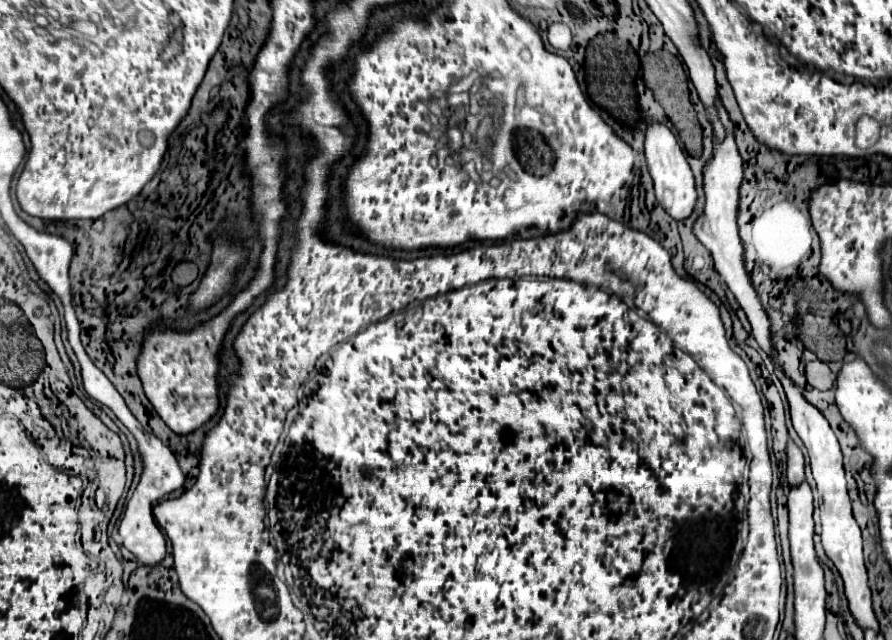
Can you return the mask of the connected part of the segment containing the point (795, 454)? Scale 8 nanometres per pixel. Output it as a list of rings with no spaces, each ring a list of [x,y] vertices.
[[[790,440],[786,446],[786,454],[788,454],[788,484],[794,486],[798,484],[798,480],[804,478],[804,456],[800,452],[800,448]]]

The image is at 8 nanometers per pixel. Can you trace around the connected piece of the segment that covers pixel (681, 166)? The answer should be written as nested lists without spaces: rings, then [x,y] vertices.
[[[646,120],[646,140],[644,140],[644,150],[646,150],[646,162],[650,176],[654,180],[654,190],[660,206],[674,218],[674,220],[684,220],[692,214],[694,204],[696,204],[696,188],[694,188],[694,176],[688,166],[688,160],[684,156],[684,150],[676,138],[676,134],[656,122],[656,120]]]

